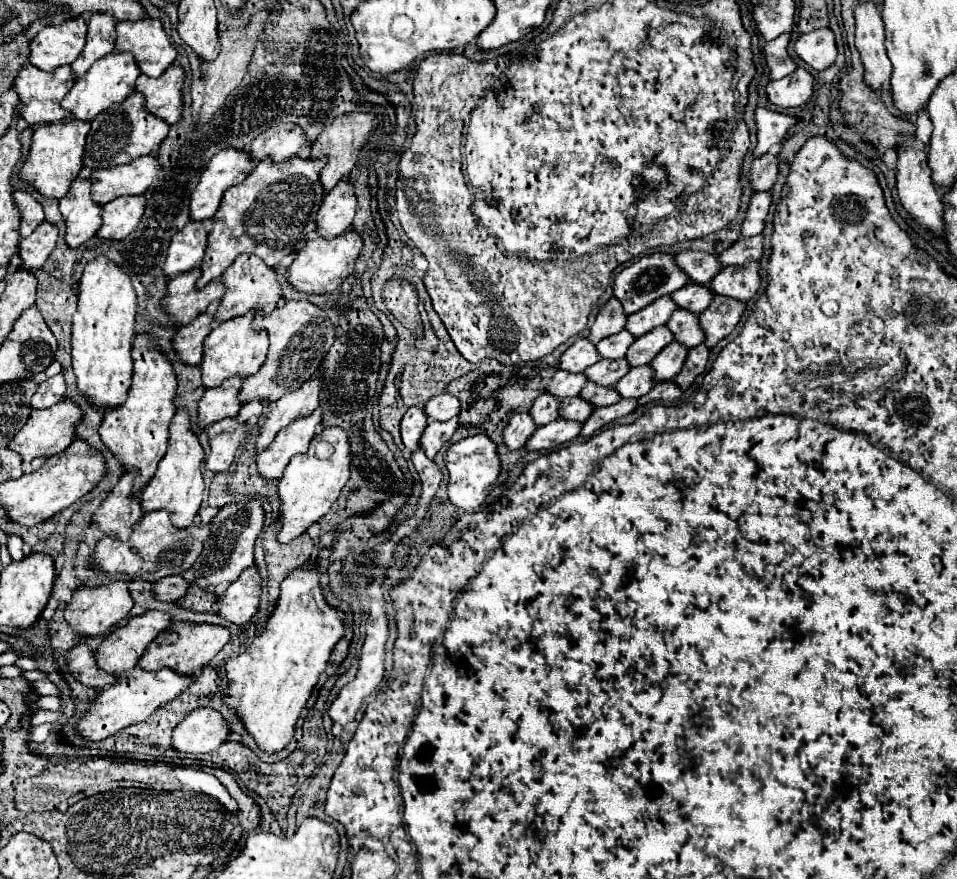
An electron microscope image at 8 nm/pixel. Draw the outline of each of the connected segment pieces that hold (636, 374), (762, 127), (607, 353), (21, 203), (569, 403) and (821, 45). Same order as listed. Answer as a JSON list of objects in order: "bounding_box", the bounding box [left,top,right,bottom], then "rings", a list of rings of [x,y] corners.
[{"bounding_box":[615,366,653,398],"rings":[[[649,366],[631,368],[615,386],[621,398],[641,398],[653,388],[653,370]]]},{"bounding_box":[753,108,797,158],"rings":[[[757,108],[755,110],[755,124],[757,124],[757,146],[753,150],[753,156],[759,158],[779,146],[787,134],[787,130],[795,124],[797,120],[793,116],[785,116],[767,108]]]},{"bounding_box":[595,330,635,360],"rings":[[[621,330],[605,340],[601,340],[595,348],[597,348],[597,354],[599,358],[605,358],[605,360],[619,360],[619,358],[625,358],[625,352],[629,350],[629,344],[633,342],[635,338],[627,332],[627,330]]]},{"bounding_box":[13,190,43,238],"rings":[[[17,190],[13,194],[13,202],[15,202],[17,210],[21,212],[19,234],[25,238],[43,222],[43,210],[41,210],[41,204],[31,196],[31,192],[25,192],[25,190]]]},{"bounding_box":[559,396,593,422],"rings":[[[579,396],[563,398],[561,406],[559,406],[559,416],[563,420],[573,420],[573,422],[585,422],[591,412],[593,412],[593,406],[583,402],[583,398],[579,398]]]},{"bounding_box":[795,28,837,72],"rings":[[[831,28],[801,34],[795,42],[795,52],[817,72],[829,68],[837,58],[837,46]]]}]

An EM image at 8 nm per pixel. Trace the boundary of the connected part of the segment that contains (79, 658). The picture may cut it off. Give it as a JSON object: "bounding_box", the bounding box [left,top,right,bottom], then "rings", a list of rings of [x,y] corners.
{"bounding_box":[67,642,113,690],"rings":[[[79,642],[67,652],[67,668],[77,682],[89,688],[101,690],[101,686],[109,686],[109,682],[113,682],[113,674],[97,670],[97,664],[93,662],[93,652],[85,642]]]}

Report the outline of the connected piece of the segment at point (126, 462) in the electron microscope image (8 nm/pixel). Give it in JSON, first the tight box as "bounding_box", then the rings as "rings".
{"bounding_box":[99,334,177,494],"rings":[[[147,334],[137,336],[133,342],[133,384],[129,388],[127,402],[111,410],[103,416],[103,422],[99,426],[99,436],[109,452],[115,454],[115,458],[121,462],[125,472],[137,470],[133,494],[139,494],[149,478],[153,478],[159,460],[163,458],[167,450],[167,438],[169,438],[169,424],[175,416],[175,390],[177,390],[177,378],[173,372],[173,366],[165,360],[165,356],[153,348],[151,338]]]}

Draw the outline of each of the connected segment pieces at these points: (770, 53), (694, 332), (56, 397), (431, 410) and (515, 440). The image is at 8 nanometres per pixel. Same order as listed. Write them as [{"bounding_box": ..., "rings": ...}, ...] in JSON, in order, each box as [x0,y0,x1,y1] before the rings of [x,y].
[{"bounding_box":[763,34,797,80],"rings":[[[781,34],[775,40],[765,42],[763,54],[769,66],[769,80],[779,80],[797,68],[787,52],[787,46],[789,46],[789,34]]]},{"bounding_box":[665,310,705,348],"rings":[[[689,310],[673,312],[665,326],[671,330],[673,340],[685,348],[695,348],[705,338],[701,326],[697,326],[697,316],[689,314]]]},{"bounding_box":[31,374,65,410],"rings":[[[57,374],[53,378],[47,378],[45,382],[39,384],[37,392],[31,398],[31,408],[33,410],[43,410],[43,408],[51,408],[57,402],[61,402],[65,396],[65,378],[63,374]]]},{"bounding_box":[423,392,461,422],"rings":[[[443,392],[439,396],[433,396],[425,404],[425,408],[423,408],[423,412],[427,414],[427,418],[429,420],[437,420],[437,422],[447,422],[449,418],[457,416],[459,410],[461,410],[459,400],[455,396],[451,396],[451,394],[447,394],[447,392]]]},{"bounding_box":[503,412,537,450],"rings":[[[525,412],[525,414],[513,414],[511,420],[507,422],[505,430],[503,430],[503,442],[509,450],[519,450],[525,446],[525,442],[529,440],[529,436],[537,430],[533,418]]]}]

